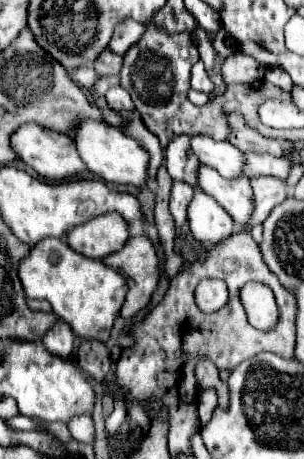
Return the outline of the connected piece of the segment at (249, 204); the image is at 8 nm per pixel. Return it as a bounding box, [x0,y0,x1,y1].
[199,166,253,230]

